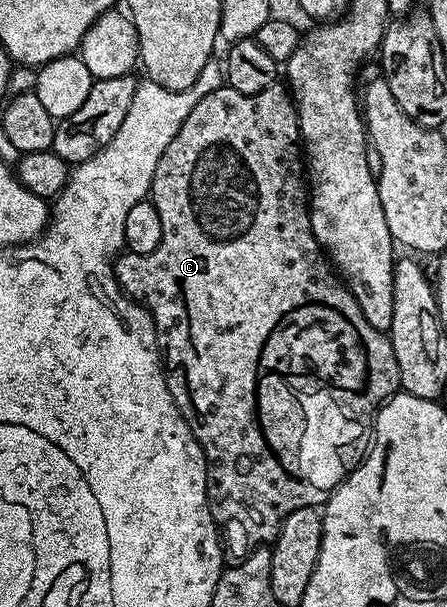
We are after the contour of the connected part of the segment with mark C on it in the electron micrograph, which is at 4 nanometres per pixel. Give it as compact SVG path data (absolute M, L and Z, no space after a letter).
M275 83L252 95L223 87L201 97L180 127L176 139L164 147L164 155L160 155L160 163L156 163L156 175L150 184L148 197L156 211L160 211L160 243L151 253L123 252L113 262L114 278L127 297L150 311L154 329L158 332L158 344L164 354L170 394L208 462L206 494L210 510L215 521L224 526L225 548L237 555L245 555L252 549L273 542L282 527L282 520L289 513L314 505L322 493L326 495L338 488L348 472L348 465L342 462L342 452L353 443L354 433L360 432L362 425L369 426L382 404L399 392L396 355L389 336L364 319L360 303L356 303L350 288L332 268L312 231L308 181L304 176L304 153L300 148L298 132L298 106L285 84Z

